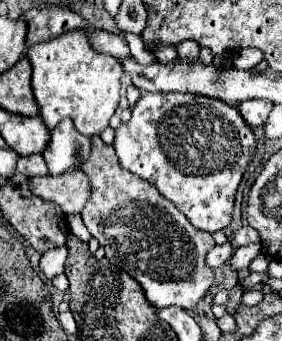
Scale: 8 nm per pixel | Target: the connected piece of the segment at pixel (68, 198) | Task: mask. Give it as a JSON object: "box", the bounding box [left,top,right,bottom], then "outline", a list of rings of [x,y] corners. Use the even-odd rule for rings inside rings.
{"box":[29,168,91,214],"outline":[[[77,168],[61,176],[33,176],[29,178],[29,190],[43,200],[59,204],[65,214],[79,214],[91,192],[87,176]]]}

